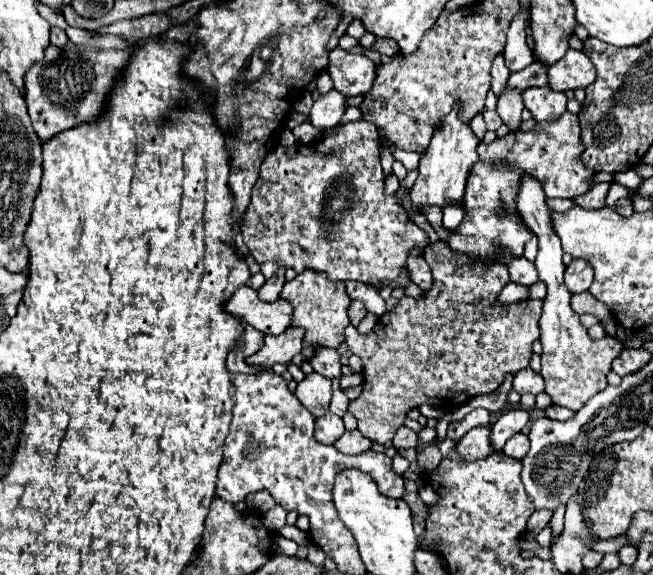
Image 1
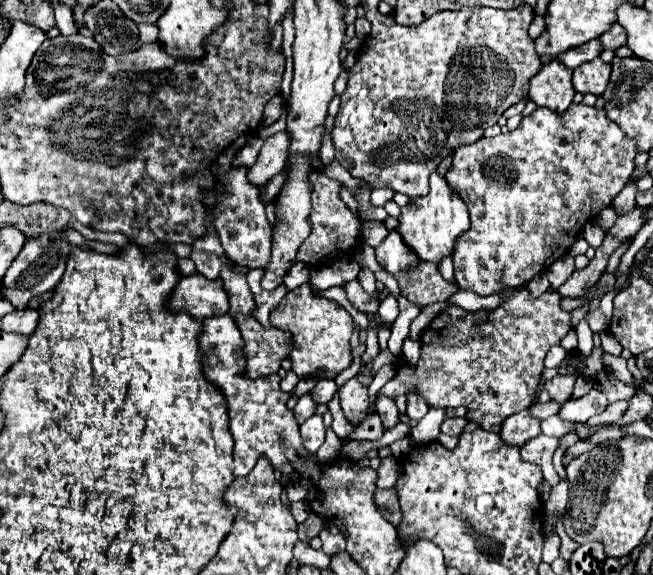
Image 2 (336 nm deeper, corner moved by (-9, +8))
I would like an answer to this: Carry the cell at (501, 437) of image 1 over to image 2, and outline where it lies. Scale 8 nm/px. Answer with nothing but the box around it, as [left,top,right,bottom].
[560,388,608,422]

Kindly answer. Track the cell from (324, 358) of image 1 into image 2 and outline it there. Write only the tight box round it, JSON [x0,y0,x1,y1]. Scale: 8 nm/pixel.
[340,378,368,426]

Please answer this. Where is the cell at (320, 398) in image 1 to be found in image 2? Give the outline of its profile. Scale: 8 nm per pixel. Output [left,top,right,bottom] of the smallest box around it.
[294,394,316,424]

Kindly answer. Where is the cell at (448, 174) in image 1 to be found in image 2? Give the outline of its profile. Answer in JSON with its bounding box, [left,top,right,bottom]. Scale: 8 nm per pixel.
[396,172,470,264]

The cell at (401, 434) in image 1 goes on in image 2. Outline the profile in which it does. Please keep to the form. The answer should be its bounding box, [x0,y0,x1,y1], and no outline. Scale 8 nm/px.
[376,396,398,428]

